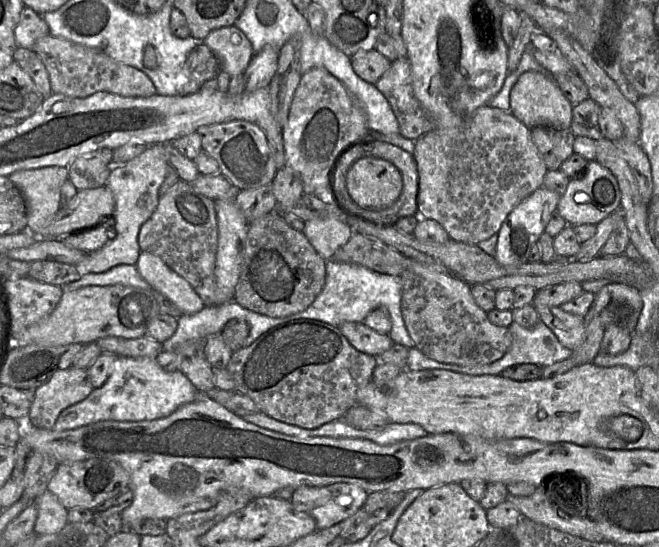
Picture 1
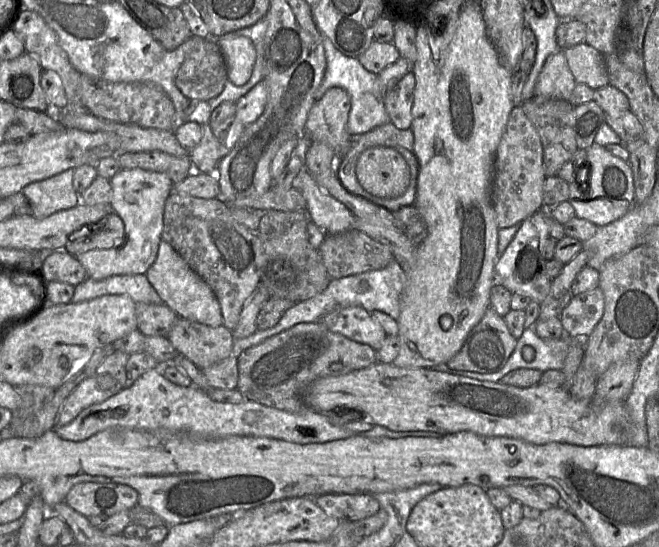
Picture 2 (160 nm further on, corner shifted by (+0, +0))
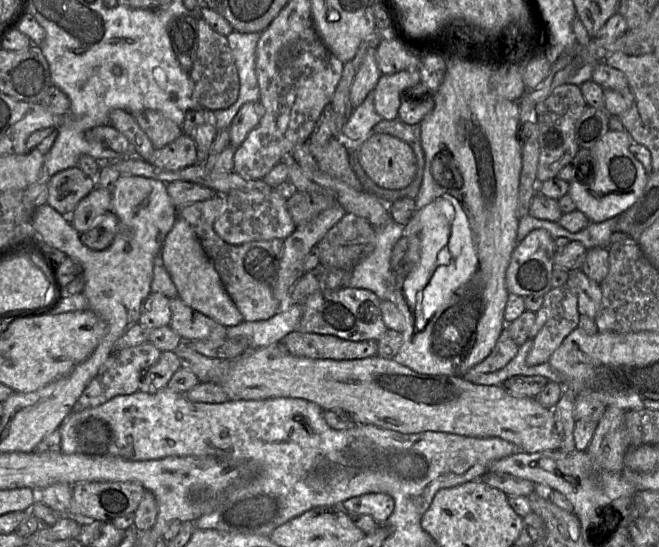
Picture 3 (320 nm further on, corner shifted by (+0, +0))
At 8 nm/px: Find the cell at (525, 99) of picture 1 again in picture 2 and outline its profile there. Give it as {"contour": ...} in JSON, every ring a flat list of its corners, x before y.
{"contour":[[558,49,547,58,534,87,534,97,561,98,570,100,576,81,567,65,564,51]]}

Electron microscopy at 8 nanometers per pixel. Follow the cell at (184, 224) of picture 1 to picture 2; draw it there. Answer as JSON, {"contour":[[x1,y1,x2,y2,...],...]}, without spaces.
{"contour":[[173,191,165,203,161,240,169,243,208,284,220,304,223,325,233,330,245,301,264,273,265,256,256,232,237,222,221,197,203,199]]}

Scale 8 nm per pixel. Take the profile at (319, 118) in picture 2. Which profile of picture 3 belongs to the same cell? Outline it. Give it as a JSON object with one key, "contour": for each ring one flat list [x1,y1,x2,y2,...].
{"contour":[[376,45,370,46,364,56,350,88,350,101,353,108,358,107,371,92,382,76,376,61]]}

